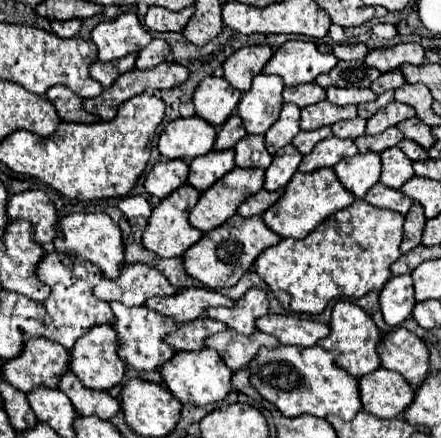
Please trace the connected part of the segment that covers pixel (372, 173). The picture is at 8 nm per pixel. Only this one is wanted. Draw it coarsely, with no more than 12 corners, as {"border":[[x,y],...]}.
{"border":[[380,154],[344,158],[334,172],[356,198],[380,180]]}

